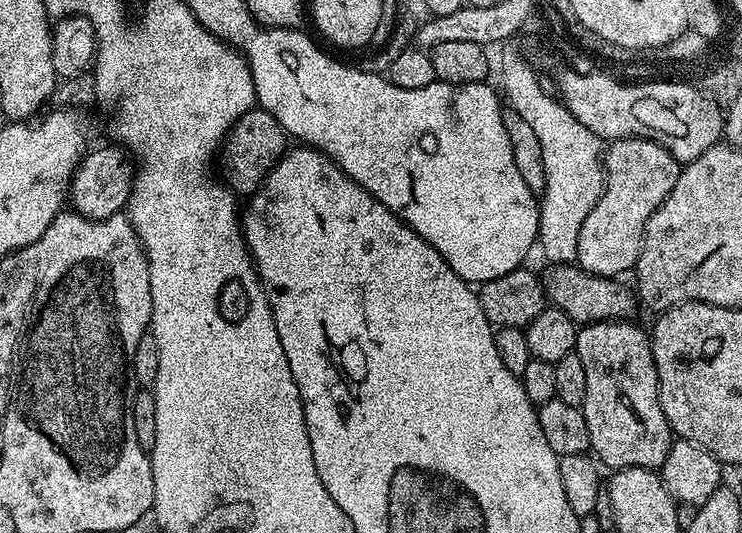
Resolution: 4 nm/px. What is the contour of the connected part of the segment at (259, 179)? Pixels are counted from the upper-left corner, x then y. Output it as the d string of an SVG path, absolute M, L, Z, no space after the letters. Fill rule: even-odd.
M252 107L249 112L238 117L224 138L222 160L224 156L225 177L223 176L223 179L227 187L241 197L242 195L244 198L251 197L259 190L264 179L272 173L273 166L284 157L284 153L289 151L289 148L290 137L278 122L278 118L274 118L274 114L270 114L265 108Z

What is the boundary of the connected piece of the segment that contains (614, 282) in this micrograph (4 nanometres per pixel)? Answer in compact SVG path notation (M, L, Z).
M575 263L552 264L542 272L542 279L545 297L580 326L599 320L630 320L635 317L633 314L636 308L638 309L635 293L620 284L622 282L619 279L595 276Z

